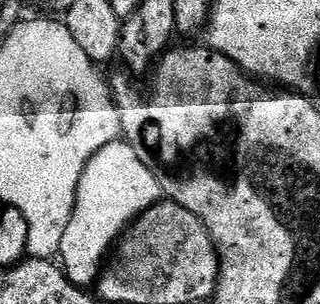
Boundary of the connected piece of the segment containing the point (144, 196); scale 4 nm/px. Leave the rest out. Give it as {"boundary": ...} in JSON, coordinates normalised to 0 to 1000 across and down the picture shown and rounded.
{"boundary":[[[350,457],[313,484],[313,497],[300,497],[263,549],[225,720],[213,720],[200,786],[188,786],[181,845],[209,918],[247,944],[291,941],[350,809],[394,763],[397,740],[453,688],[484,674],[506,645],[503,602],[403,470]]]}

